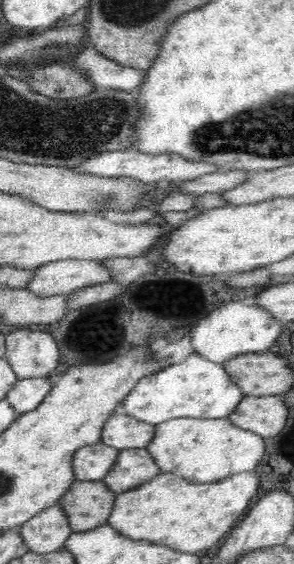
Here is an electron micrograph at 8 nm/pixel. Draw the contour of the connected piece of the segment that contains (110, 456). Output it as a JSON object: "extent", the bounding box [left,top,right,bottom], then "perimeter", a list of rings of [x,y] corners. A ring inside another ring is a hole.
{"extent":[73,442,120,482],"perimeter":[[[102,442],[80,447],[73,455],[75,478],[89,482],[104,479],[115,466],[120,451]]]}

